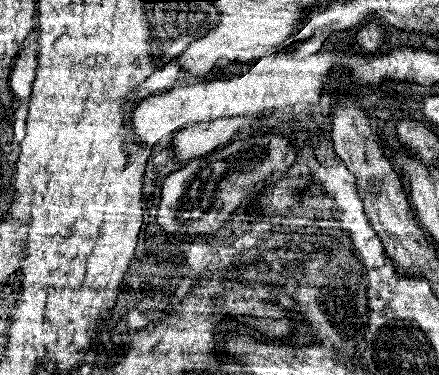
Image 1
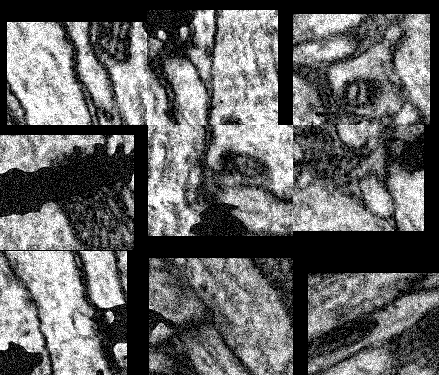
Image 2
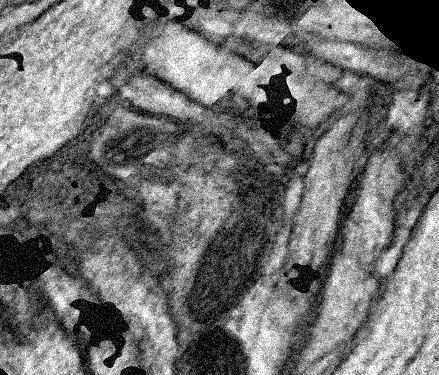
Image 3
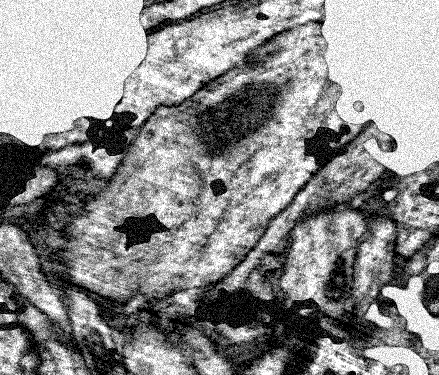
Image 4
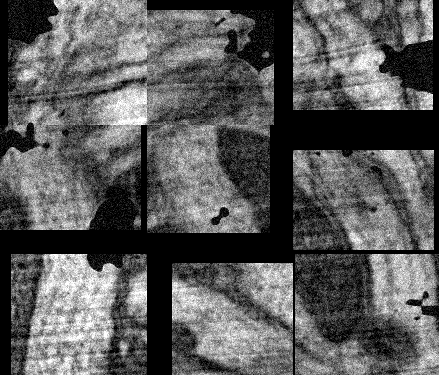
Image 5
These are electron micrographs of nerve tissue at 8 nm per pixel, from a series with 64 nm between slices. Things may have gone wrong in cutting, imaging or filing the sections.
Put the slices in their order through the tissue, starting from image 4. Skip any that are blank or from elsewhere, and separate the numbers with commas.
4, 2, 5, 3, 1

